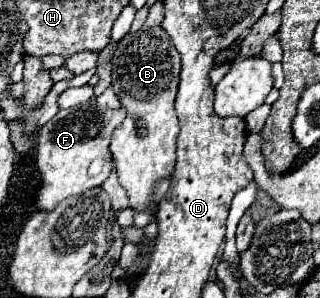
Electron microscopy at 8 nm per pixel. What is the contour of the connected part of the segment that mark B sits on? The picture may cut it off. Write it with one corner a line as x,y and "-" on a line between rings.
162,26
140,28
130,38
118,42
112,68
112,88
126,110
126,118
112,132
110,152
118,168
118,180
128,192
130,206
144,210
154,184
174,172
176,134
180,132
174,112
180,82
180,54

